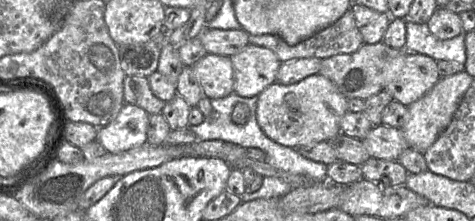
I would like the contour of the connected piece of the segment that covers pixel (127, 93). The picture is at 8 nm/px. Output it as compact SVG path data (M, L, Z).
M126 76L124 80L124 100L144 109L149 115L161 113L166 102L156 97L147 77Z

